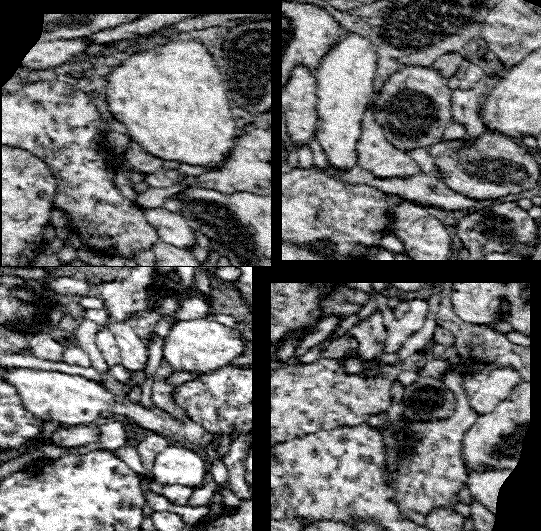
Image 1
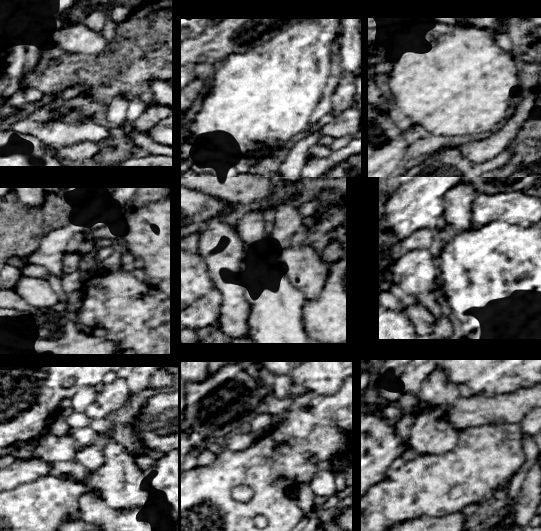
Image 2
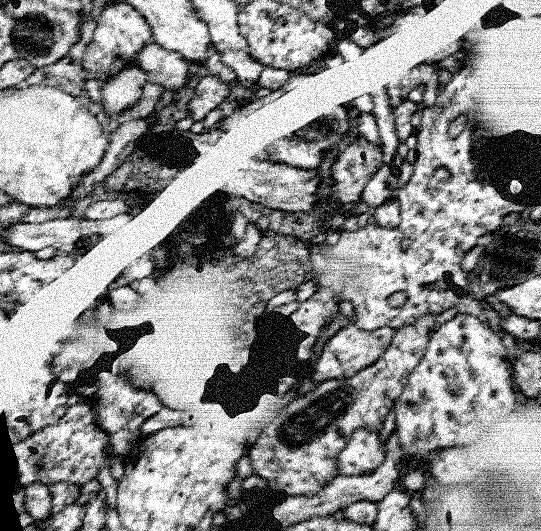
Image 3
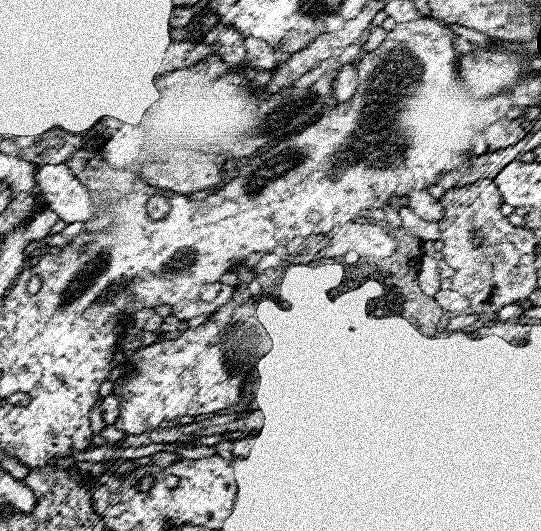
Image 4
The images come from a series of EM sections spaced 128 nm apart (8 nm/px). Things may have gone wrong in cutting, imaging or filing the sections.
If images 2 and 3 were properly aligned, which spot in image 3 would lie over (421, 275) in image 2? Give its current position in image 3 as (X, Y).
(538, 364)

